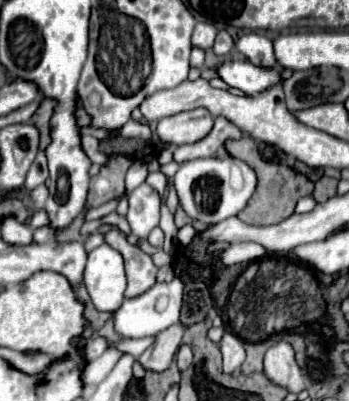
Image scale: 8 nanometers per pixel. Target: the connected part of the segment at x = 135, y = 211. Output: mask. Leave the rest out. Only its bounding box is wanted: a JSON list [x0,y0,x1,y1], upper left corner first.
[126,184,160,238]

